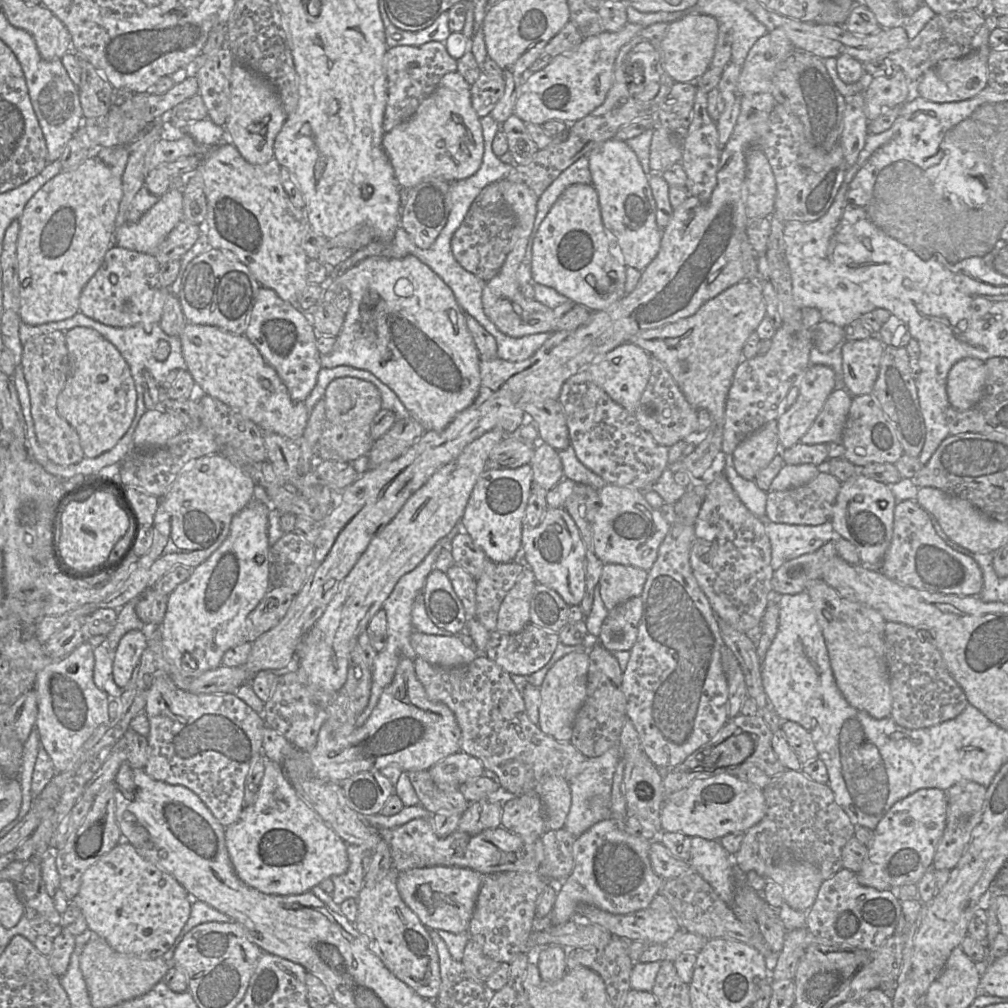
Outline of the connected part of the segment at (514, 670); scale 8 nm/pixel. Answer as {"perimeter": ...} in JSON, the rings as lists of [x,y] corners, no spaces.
{"perimeter":[[[529,623],[518,633],[491,631],[483,655],[510,675],[528,676],[549,662],[559,642],[558,633]]]}

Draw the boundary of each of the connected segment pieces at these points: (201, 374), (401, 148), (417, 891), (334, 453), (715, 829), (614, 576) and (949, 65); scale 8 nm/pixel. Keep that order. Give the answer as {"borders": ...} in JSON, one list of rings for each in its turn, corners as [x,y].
{"borders":[[[[186,322],[179,339],[186,370],[192,375],[200,392],[225,403],[244,418],[257,424],[263,432],[273,432],[296,441],[301,439],[309,419],[305,405],[290,397],[276,371],[266,363],[258,349],[244,334],[234,335],[215,326]]],[[[458,72],[445,74],[440,80],[435,91],[420,103],[416,112],[408,120],[400,123],[399,125],[391,129],[389,132],[386,132],[384,134],[382,145],[386,154],[388,155],[390,163],[394,169],[395,177],[401,189],[410,189],[427,178],[441,178],[445,181],[458,181],[473,175],[481,165],[485,145],[480,117],[472,106],[471,85],[467,81],[465,81],[463,76]]],[[[429,866],[398,873],[396,885],[405,904],[429,930],[467,931],[484,875],[469,868]]],[[[352,377],[336,378],[327,386],[323,401],[325,421],[318,442],[318,460],[352,462],[368,455],[374,442],[370,436],[370,424],[382,408],[378,389],[365,380]]],[[[721,773],[695,780],[688,787],[667,796],[661,808],[660,827],[665,832],[680,832],[691,838],[719,841],[731,833],[745,833],[762,819],[764,813],[762,789],[737,776]]],[[[603,564],[599,580],[599,595],[610,611],[622,602],[639,596],[646,582],[648,571],[621,564]]],[[[982,46],[965,57],[946,59],[929,69],[917,82],[919,96],[936,103],[959,102],[971,99],[987,87],[988,58],[992,48]]]]}

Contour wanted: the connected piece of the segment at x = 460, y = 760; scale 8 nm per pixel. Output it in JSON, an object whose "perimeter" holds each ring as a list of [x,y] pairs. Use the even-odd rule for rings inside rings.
{"perimeter":[[[462,751],[447,756],[428,771],[434,782],[443,790],[458,790],[466,781],[486,774],[478,758]]]}

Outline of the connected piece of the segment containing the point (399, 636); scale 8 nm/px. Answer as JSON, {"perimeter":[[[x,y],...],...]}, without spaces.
{"perimeter":[[[460,522],[433,547],[426,558],[416,568],[404,574],[399,579],[393,591],[383,603],[382,610],[385,611],[387,618],[387,639],[383,648],[374,658],[372,665],[372,685],[370,700],[363,712],[358,713],[355,723],[356,725],[360,725],[366,720],[372,709],[375,707],[384,688],[391,683],[399,660],[401,658],[408,658],[413,661],[416,657],[418,657],[411,644],[411,634],[413,632],[411,623],[412,608],[416,597],[417,599],[422,599],[419,593],[425,583],[427,576],[433,569],[435,569],[434,564],[440,552],[444,548],[449,548],[452,538],[458,531],[463,531]]]}

